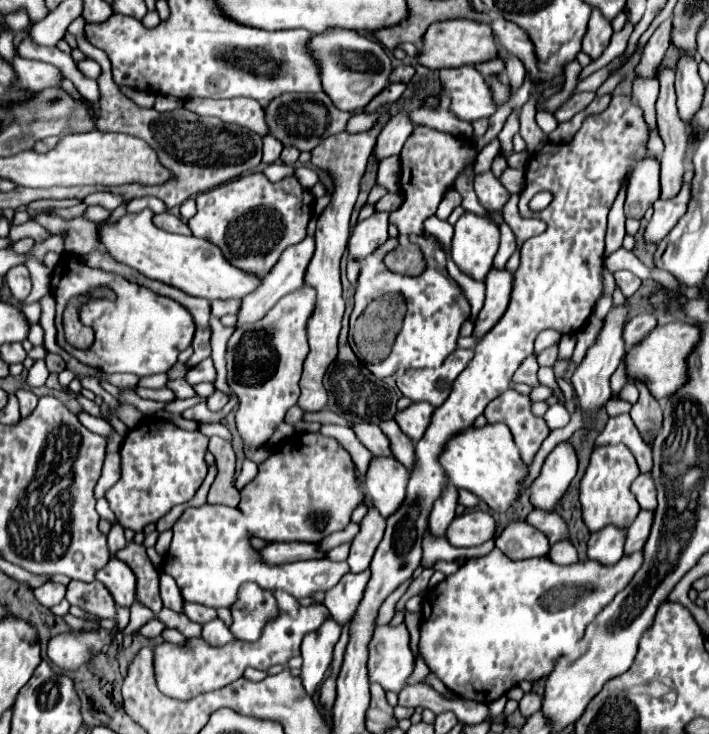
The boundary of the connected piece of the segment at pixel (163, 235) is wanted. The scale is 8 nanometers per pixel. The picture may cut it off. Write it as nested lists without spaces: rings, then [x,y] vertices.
[[[146,208],[140,214],[122,216],[116,224],[98,226],[100,240],[106,252],[118,262],[136,268],[152,280],[160,280],[164,284],[180,288],[190,296],[206,300],[242,300],[246,294],[254,292],[262,284],[260,276],[244,272],[242,268],[230,264],[224,258],[222,250],[210,240],[164,232],[152,224],[152,216],[154,212]]]

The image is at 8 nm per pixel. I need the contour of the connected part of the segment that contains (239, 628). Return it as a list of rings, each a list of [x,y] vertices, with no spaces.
[[[244,582],[238,592],[236,604],[232,604],[230,632],[238,640],[258,640],[264,624],[278,614],[272,592],[264,592],[254,582]]]

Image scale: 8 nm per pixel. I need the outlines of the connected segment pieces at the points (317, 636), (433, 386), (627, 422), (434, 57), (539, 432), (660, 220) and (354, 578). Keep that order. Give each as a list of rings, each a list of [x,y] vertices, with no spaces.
[[[326,620],[326,624],[322,624],[316,632],[308,634],[302,642],[304,664],[300,670],[300,680],[308,696],[314,696],[324,680],[324,674],[332,662],[334,644],[340,638],[340,630],[342,628],[334,620]]]
[[[456,348],[440,368],[424,368],[424,370],[406,370],[398,376],[396,384],[400,392],[412,402],[428,402],[434,408],[440,406],[452,388],[454,378],[468,366],[472,360],[472,350]]]
[[[630,414],[610,416],[606,422],[606,428],[596,438],[598,446],[600,444],[612,444],[612,442],[626,444],[632,450],[632,454],[636,456],[636,462],[640,464],[640,472],[648,472],[652,468],[652,450],[644,444]]]
[[[446,20],[444,24],[432,24],[428,36],[424,36],[424,46],[420,52],[420,64],[428,68],[460,68],[466,64],[482,64],[498,56],[498,42],[490,24],[480,24],[476,20]]]
[[[508,388],[504,394],[494,398],[484,416],[488,424],[504,422],[516,440],[516,446],[522,452],[522,458],[532,460],[534,454],[540,450],[542,442],[550,434],[550,428],[544,418],[532,414],[532,400],[528,394],[520,394],[514,388]]]
[[[684,184],[674,198],[656,200],[654,216],[644,232],[644,242],[658,244],[664,236],[668,236],[668,232],[676,226],[676,220],[680,220],[680,216],[686,212],[688,200],[690,200],[690,184]]]
[[[348,572],[340,584],[336,584],[336,588],[332,588],[332,592],[326,592],[324,598],[324,606],[330,610],[332,618],[340,624],[346,626],[348,620],[352,618],[352,612],[356,612],[360,600],[362,600],[362,592],[364,586],[368,582],[370,572]]]

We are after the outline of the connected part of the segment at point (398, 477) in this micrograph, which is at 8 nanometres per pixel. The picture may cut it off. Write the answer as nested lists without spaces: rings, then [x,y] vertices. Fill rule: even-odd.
[[[372,456],[364,486],[384,518],[396,512],[404,500],[404,484],[408,484],[408,470],[394,456]]]

